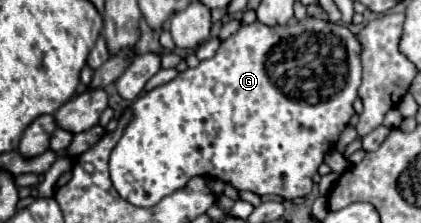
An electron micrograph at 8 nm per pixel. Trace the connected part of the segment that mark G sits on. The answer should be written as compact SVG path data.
M306 17L302 21L288 21L286 25L280 27L268 27L260 21L254 21L250 25L242 25L234 35L222 41L218 53L212 59L200 61L196 69L186 69L184 73L178 73L176 79L154 87L152 91L146 91L142 97L132 101L128 107L134 111L134 119L128 123L124 129L124 135L120 137L118 145L112 149L110 155L110 177L112 183L122 199L126 199L132 205L138 207L152 207L166 195L182 189L192 177L202 175L202 177L212 177L220 179L224 183L230 183L236 189L252 191L256 195L280 195L286 201L292 201L296 197L306 197L312 191L312 175L318 171L318 165L324 161L324 155L336 145L340 133L348 125L350 117L354 115L352 103L358 97L358 87L360 87L360 77L362 77L362 65L360 65L360 43L356 35L340 23L330 23L318 17Z

